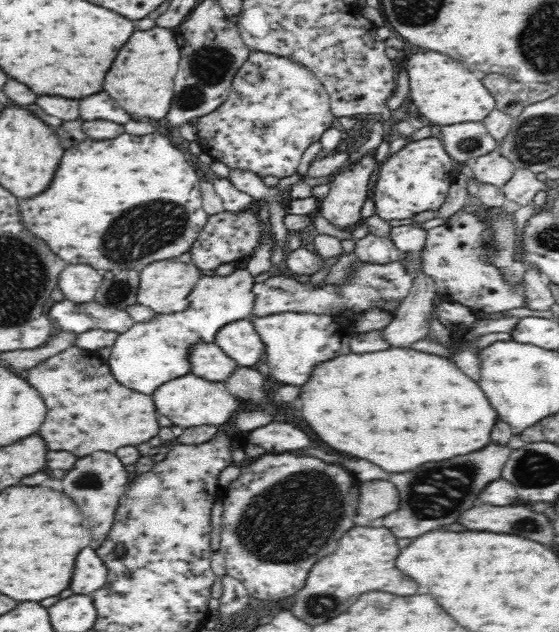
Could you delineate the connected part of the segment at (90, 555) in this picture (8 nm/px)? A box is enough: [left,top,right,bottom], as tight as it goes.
[70,547,108,595]

